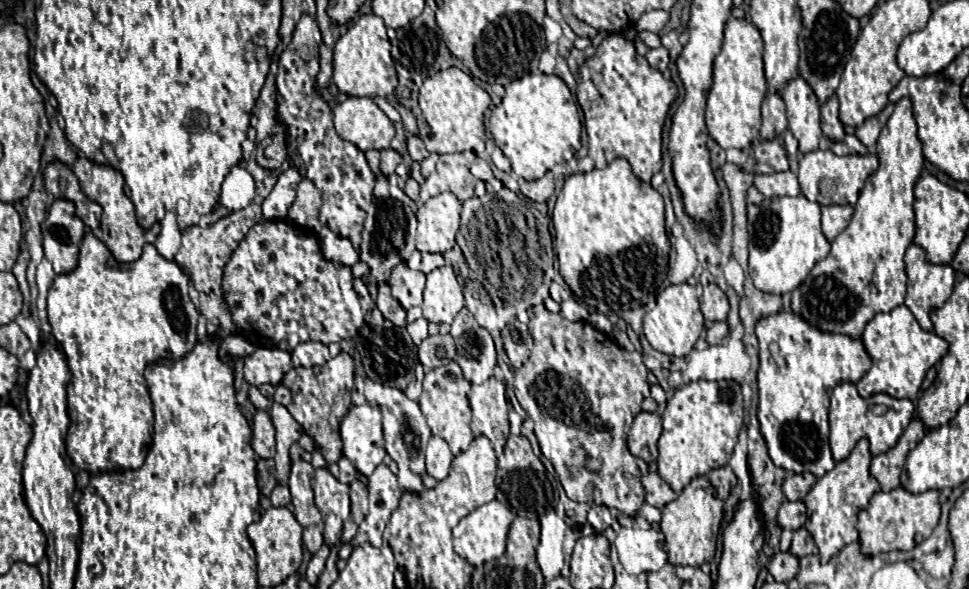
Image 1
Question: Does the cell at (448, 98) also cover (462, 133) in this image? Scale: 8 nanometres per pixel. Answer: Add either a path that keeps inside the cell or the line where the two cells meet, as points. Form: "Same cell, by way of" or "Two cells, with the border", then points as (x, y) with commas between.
Same cell, by way of (451, 116)

